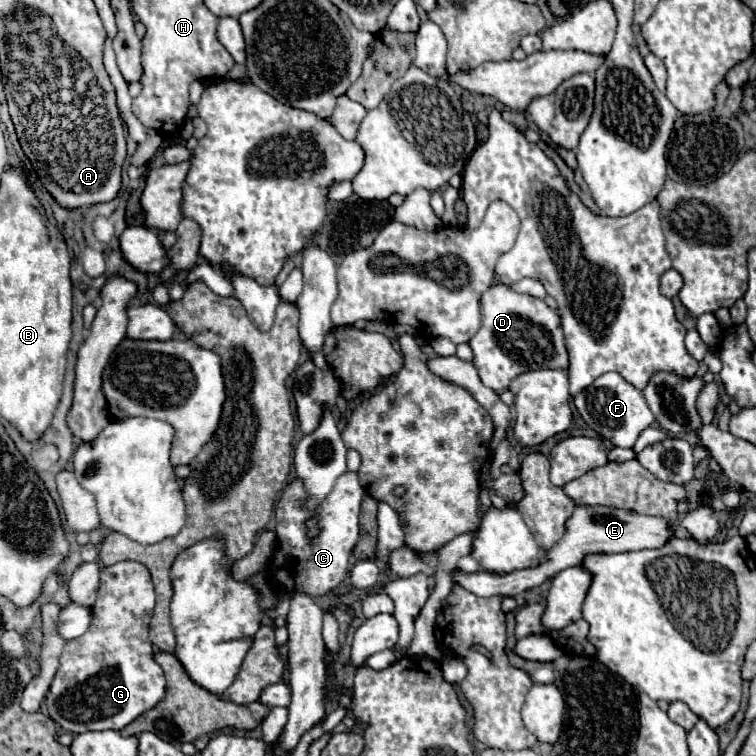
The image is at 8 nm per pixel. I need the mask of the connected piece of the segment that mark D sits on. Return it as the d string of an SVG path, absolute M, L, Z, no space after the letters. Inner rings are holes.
M494 284L482 294L480 314L480 328L468 344L474 352L474 366L484 386L500 394L522 372L538 368L568 368L568 350L560 316L556 310L548 308L544 300L520 294L506 284Z

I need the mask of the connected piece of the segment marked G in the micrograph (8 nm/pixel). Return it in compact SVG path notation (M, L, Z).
M118 562L114 566L102 568L98 600L94 604L94 618L88 632L80 638L66 640L64 652L60 656L58 672L50 684L50 690L44 698L48 714L70 734L82 734L88 730L122 730L136 716L150 710L164 696L164 672L154 662L154 648L148 640L148 624L154 608L154 586L150 572L140 562Z

